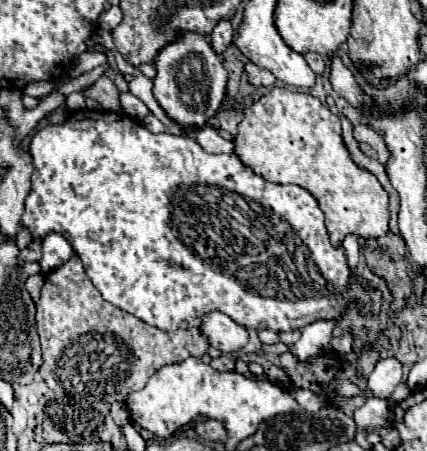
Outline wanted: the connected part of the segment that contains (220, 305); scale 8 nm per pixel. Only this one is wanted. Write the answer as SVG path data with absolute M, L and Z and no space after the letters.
M83 110L73 114L65 124L59 126L45 126L31 138L31 156L35 172L31 176L31 192L25 200L25 214L23 226L27 226L35 238L43 238L47 232L59 232L67 238L73 246L75 254L81 258L85 272L93 286L101 292L101 296L111 302L113 306L133 314L135 318L161 328L161 330L179 330L179 328L199 328L201 318L213 310L219 310L233 318L237 324L253 330L269 328L273 332L289 332L301 330L303 326L315 320L341 320L351 304L357 304L363 314L379 316L383 294L371 284L353 274L347 266L347 256L343 246L333 246L329 242L325 230L323 210L319 208L317 200L301 186L289 184L273 184L265 178L257 176L249 166L245 166L235 154L207 154L195 140L185 138L181 134L153 134L137 120L125 114L113 112L97 112L97 110Z

